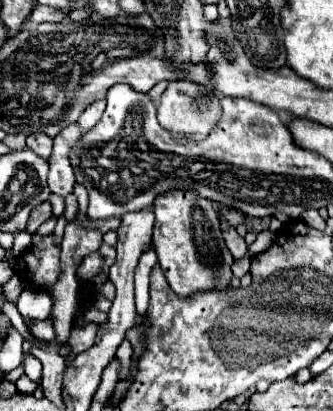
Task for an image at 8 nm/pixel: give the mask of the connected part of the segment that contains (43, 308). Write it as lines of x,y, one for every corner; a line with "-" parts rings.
25,288
19,296
17,310
25,322
25,326
31,320
47,320
51,314
51,298
41,288

